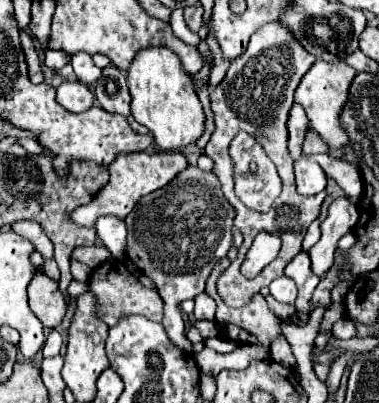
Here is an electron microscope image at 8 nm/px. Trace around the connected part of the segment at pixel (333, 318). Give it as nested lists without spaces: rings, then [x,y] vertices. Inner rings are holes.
[[[335,302],[331,304],[325,314],[323,314],[323,320],[321,320],[321,326],[319,326],[319,334],[325,334],[325,332],[331,332],[331,326],[341,320],[345,316],[345,304],[341,302]]]

